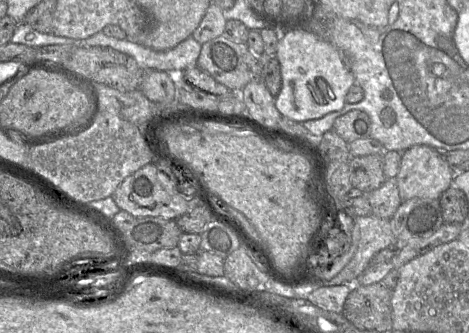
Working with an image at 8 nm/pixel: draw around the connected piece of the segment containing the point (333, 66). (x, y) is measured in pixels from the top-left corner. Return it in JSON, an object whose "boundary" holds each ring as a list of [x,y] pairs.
{"boundary":[[[295,29],[280,33],[275,57],[280,63],[282,77],[282,87],[275,97],[275,105],[282,116],[304,122],[321,118],[329,112],[343,108],[346,103],[346,94],[355,84],[355,78],[345,63],[345,57],[332,43],[311,30]]]}

